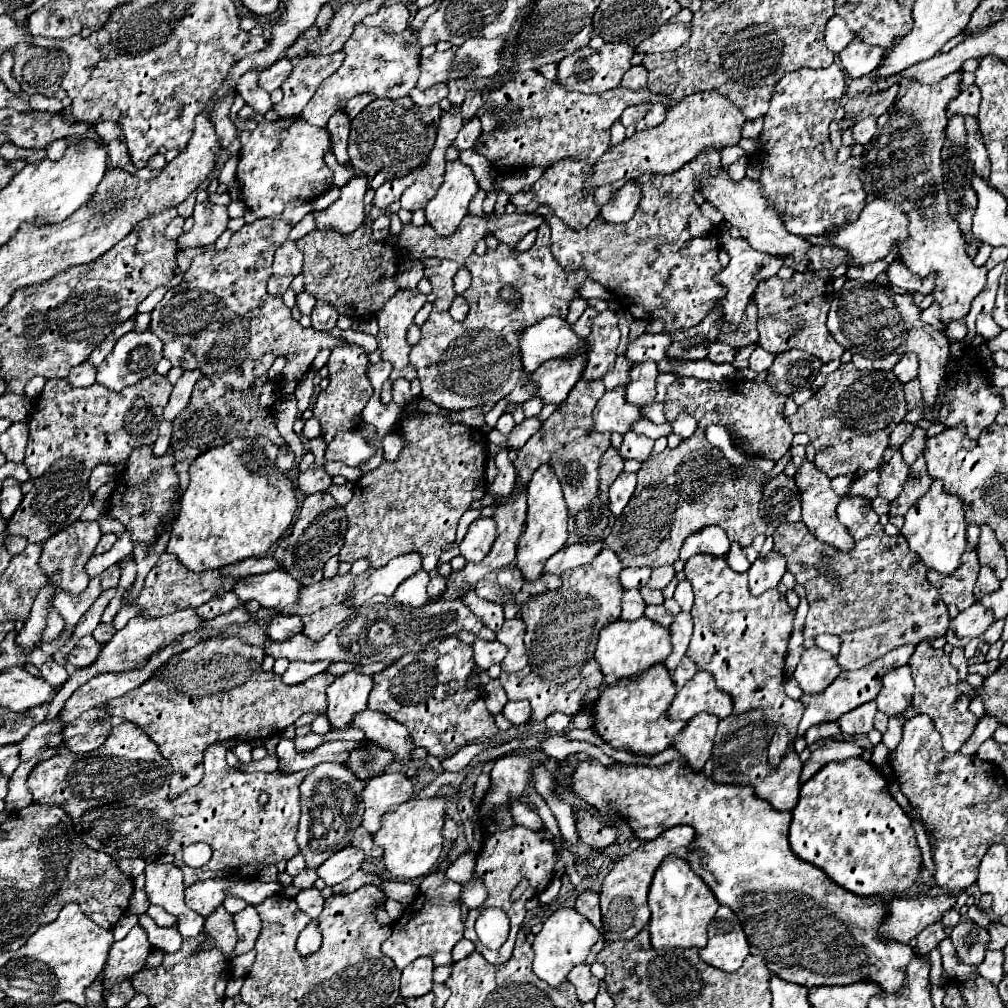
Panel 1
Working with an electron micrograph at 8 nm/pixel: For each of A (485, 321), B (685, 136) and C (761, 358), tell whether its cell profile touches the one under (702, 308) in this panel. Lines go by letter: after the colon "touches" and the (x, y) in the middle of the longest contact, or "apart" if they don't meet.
A: touches (556, 260)
B: touches (680, 168)
C: apart

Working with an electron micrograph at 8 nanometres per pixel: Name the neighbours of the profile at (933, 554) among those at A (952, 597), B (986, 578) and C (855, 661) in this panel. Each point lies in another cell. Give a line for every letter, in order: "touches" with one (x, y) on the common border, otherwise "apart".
A: touches (954, 570)
B: apart
C: touches (913, 551)

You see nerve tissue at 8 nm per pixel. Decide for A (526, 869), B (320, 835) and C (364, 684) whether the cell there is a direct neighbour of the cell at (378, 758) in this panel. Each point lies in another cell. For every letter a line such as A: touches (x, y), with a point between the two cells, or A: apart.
A: apart
B: touches (354, 773)
C: apart

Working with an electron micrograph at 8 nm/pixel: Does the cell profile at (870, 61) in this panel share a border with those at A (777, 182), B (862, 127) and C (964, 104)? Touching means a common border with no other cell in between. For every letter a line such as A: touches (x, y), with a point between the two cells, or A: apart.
A: touches (842, 69)
B: apart
C: apart

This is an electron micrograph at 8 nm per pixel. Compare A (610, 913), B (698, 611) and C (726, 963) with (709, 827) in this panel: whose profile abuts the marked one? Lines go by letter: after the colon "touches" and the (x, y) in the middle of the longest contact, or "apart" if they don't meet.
A: touches (673, 827)
B: touches (754, 791)
C: touches (740, 925)

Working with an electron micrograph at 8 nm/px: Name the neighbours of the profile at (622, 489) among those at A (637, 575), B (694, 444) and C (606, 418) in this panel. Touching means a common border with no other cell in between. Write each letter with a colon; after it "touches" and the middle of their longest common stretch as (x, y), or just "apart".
A: apart
B: touches (631, 497)
C: apart

